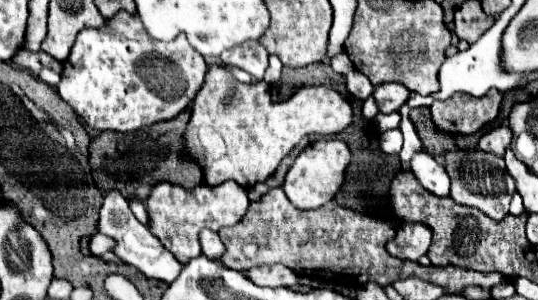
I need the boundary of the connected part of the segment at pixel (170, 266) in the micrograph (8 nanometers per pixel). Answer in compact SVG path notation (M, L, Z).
M110 190L104 196L104 204L100 208L100 218L98 218L98 232L112 238L116 242L112 252L122 262L136 266L146 278L156 278L166 284L172 284L176 280L176 276L180 274L180 262L168 250L164 250L160 240L144 224L140 224L136 220L136 216L132 214L132 210L128 206L128 200L118 190Z

